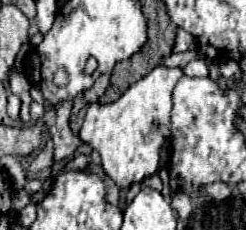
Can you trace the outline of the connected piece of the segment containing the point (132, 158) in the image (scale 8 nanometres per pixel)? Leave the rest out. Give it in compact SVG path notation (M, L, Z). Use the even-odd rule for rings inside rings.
M157 66L145 78L129 86L129 90L111 104L91 104L85 122L79 130L79 138L101 154L105 174L123 190L133 182L141 182L159 170L159 150L169 130L171 92L177 80L183 76L181 68Z

